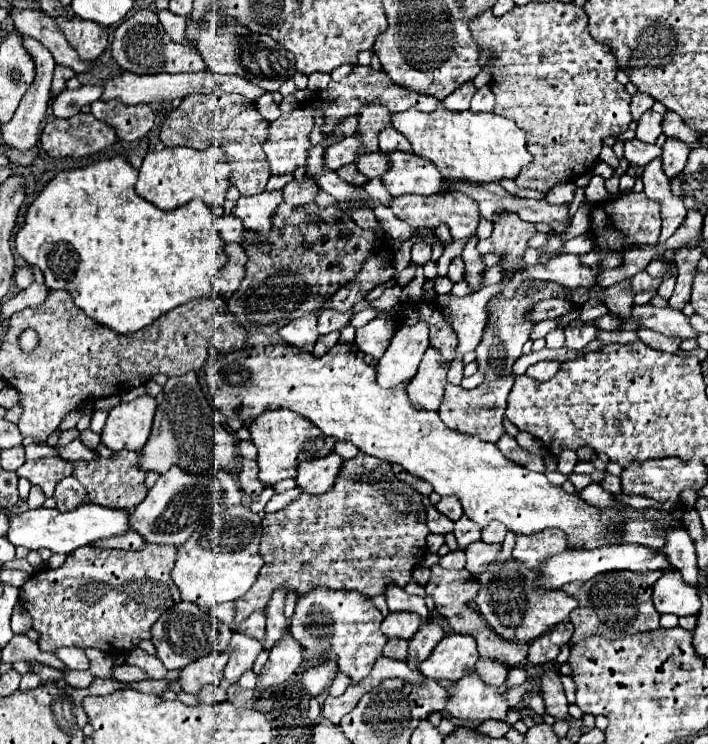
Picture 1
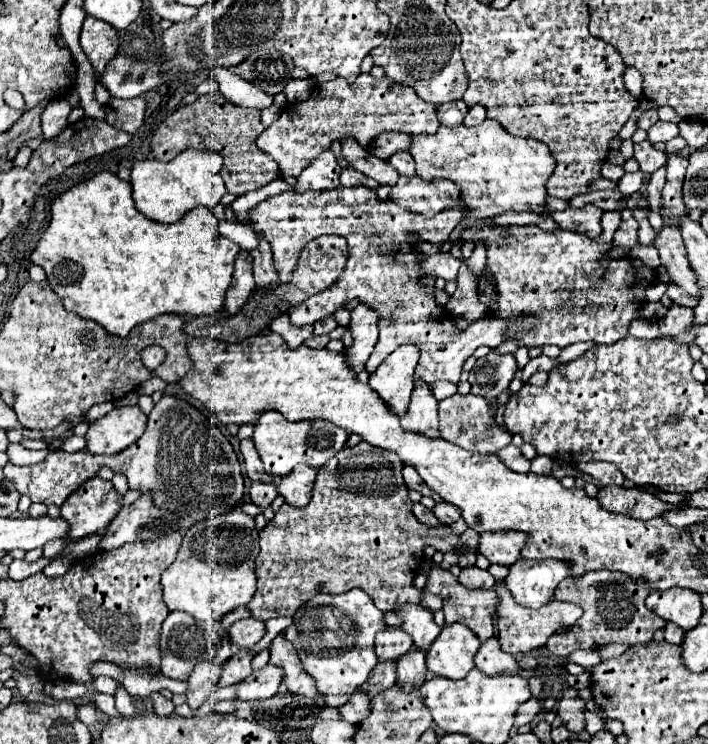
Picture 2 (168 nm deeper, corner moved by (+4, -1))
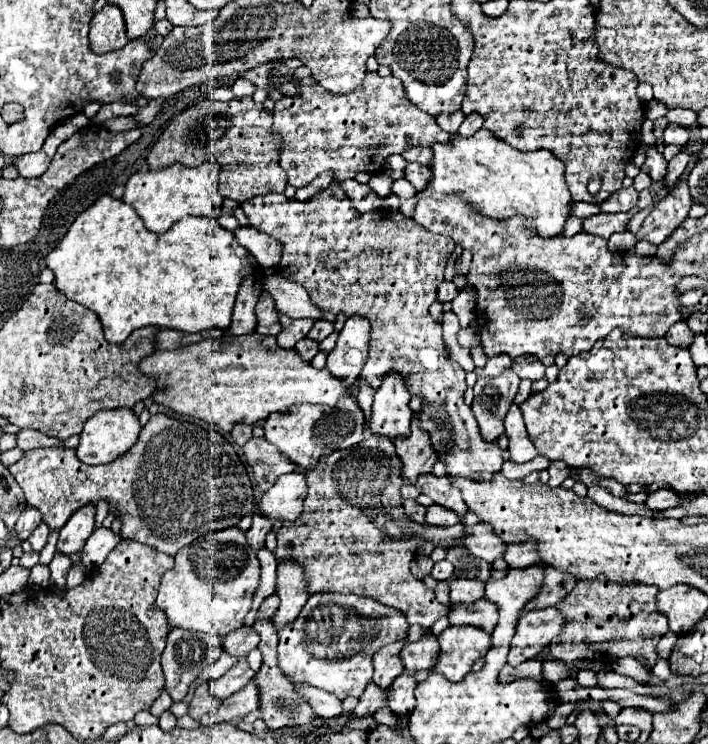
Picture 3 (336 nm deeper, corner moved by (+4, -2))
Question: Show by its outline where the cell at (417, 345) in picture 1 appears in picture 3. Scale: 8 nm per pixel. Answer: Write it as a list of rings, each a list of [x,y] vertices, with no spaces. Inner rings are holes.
[[[386,376],[380,390],[374,394],[370,432],[390,440],[406,438],[410,432],[412,410],[408,408],[410,394],[400,376]]]

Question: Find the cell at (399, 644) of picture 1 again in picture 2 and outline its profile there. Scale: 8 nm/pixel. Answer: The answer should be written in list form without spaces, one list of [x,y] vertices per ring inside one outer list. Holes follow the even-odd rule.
[[[378,661],[376,667],[372,669],[368,681],[362,685],[362,689],[374,697],[374,693],[388,689],[388,685],[396,683],[396,663],[388,663],[388,661]]]

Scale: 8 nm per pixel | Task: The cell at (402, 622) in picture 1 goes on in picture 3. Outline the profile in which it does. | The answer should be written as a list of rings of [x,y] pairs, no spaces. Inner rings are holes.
[[[396,642],[396,644],[388,644],[388,646],[382,646],[376,654],[374,654],[374,676],[372,676],[372,682],[382,688],[382,690],[388,690],[390,684],[394,682],[394,678],[398,678],[404,670],[402,662],[400,662],[400,652],[402,648],[402,642]]]

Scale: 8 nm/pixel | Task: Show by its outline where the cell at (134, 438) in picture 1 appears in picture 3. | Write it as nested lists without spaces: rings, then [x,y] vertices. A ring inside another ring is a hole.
[[[102,410],[92,418],[88,418],[84,430],[80,432],[76,456],[84,464],[108,464],[118,456],[122,456],[124,452],[128,452],[138,440],[138,434],[140,434],[140,424],[132,410]]]

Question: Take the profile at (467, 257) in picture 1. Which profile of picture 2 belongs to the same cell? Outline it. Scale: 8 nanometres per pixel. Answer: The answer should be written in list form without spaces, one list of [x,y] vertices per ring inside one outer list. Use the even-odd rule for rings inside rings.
[[[462,259],[462,267],[460,267],[456,281],[458,281],[458,289],[452,295],[446,309],[452,315],[460,315],[470,321],[484,317],[484,305],[478,299],[478,277],[468,269],[464,259]]]

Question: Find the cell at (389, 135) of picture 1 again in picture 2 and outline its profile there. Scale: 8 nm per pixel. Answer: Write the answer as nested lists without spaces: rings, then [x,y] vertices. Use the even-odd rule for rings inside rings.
[[[396,151],[388,163],[400,173],[400,175],[414,175],[414,161],[408,151]]]

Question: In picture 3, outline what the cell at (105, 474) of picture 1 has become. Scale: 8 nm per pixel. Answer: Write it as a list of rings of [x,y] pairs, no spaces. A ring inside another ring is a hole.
[[[84,506],[84,510],[78,510],[78,514],[74,514],[64,524],[56,546],[60,554],[72,556],[84,548],[84,542],[94,532],[94,512],[96,512],[96,506]]]

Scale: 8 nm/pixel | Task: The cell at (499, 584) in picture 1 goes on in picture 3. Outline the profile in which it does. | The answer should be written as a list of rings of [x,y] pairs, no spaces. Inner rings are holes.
[[[544,608],[522,614],[516,634],[510,644],[508,664],[518,666],[526,660],[536,658],[564,628],[560,612],[556,608]]]

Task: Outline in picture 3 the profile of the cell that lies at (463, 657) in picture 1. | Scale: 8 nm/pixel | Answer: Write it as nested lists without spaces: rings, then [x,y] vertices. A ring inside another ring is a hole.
[[[448,626],[440,636],[440,654],[434,672],[444,674],[452,682],[460,682],[472,664],[486,656],[492,648],[492,638],[476,626]]]

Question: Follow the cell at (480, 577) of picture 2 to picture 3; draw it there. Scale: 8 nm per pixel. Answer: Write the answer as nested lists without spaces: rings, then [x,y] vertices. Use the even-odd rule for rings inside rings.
[[[454,580],[450,582],[450,606],[456,604],[472,604],[484,598],[484,586],[478,580]]]

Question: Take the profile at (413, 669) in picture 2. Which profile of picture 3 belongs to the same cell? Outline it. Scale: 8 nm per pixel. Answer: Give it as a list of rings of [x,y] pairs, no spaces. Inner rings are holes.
[[[400,674],[400,678],[396,678],[396,682],[392,682],[392,686],[388,688],[388,706],[396,716],[408,716],[414,706],[416,706],[416,698],[414,698],[414,688],[416,688],[416,680],[414,674]]]

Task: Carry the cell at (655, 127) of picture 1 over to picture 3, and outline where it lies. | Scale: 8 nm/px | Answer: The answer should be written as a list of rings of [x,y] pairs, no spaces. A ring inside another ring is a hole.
[[[670,124],[666,130],[664,130],[664,144],[674,144],[674,146],[686,146],[690,142],[690,134],[688,134],[688,128],[682,128],[682,126],[676,126],[676,124]]]

